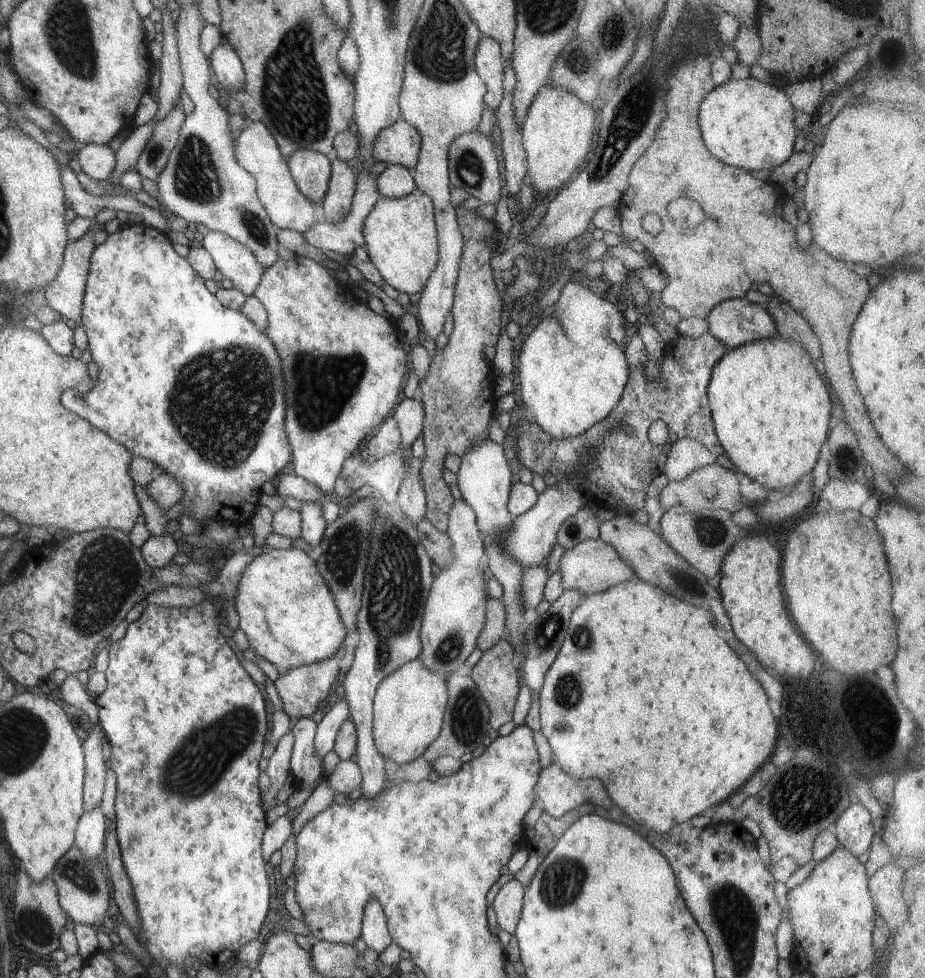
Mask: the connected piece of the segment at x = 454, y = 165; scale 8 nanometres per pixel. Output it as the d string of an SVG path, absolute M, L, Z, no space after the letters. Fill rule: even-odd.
M471 130L451 140L448 148L448 180L451 187L459 187L467 197L473 196L483 204L496 204L501 196L499 170L493 151L493 138L481 132Z

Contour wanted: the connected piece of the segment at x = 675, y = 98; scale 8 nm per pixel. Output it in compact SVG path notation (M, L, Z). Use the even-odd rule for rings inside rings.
M689 56L687 60L681 60L675 68L669 70L669 76L664 80L667 83L665 92L665 118L658 124L657 130L653 132L653 140L649 146L643 150L637 162L633 164L627 175L626 192L620 198L620 205L617 209L618 217L622 227L623 238L625 241L639 240L644 248L653 256L654 263L661 267L667 274L667 286L661 290L660 301L669 308L678 311L682 319L687 317L699 317L705 319L707 313L722 300L743 298L753 282L769 282L775 296L783 298L795 312L798 312L806 321L807 325L817 336L821 349L821 360L825 367L825 377L829 382L831 392L837 396L844 411L844 420L850 424L855 432L859 450L865 459L867 473L871 478L870 489L879 498L878 492L887 494L897 502L897 490L895 482L899 488L901 476L899 460L891 460L891 457L883 455L880 448L881 441L875 434L874 427L867 416L865 406L861 400L861 394L857 390L852 370L848 359L848 340L851 326L857 316L863 302L867 300L870 292L865 278L860 278L855 272L851 271L850 265L844 261L837 260L829 256L823 250L813 245L812 248L801 248L795 240L795 227L789 225L783 218L775 214L775 208L781 203L777 203L779 191L773 188L773 184L768 181L761 181L752 177L745 169L723 164L713 158L701 138L700 128L697 122L699 103L705 95L713 90L715 86L711 80L710 56ZM675 200L689 200L693 206L697 204L697 212L701 210L703 218L699 226L691 228L681 228L679 234L685 238L687 236L697 236L705 234L709 238L709 256L673 256L669 250L669 218L679 222L675 216L675 206L669 206ZM645 214L655 214L663 228L661 228L661 240L656 236L647 233L641 227L641 218Z

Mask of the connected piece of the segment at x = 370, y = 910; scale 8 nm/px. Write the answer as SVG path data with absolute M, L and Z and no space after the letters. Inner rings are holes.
M369 898L363 906L359 935L367 948L377 954L385 950L392 941L386 925L384 910L375 898Z

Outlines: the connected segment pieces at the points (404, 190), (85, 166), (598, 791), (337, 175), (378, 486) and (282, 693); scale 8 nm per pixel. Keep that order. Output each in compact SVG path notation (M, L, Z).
M386 165L385 170L376 176L378 193L384 197L401 198L415 191L412 171L401 165Z
M87 143L75 156L81 171L93 180L105 180L113 172L114 152L107 145Z
M553 762L540 768L534 789L543 805L542 810L553 818L560 817L585 801L605 808L611 806L605 788L597 778L574 779Z
M330 157L331 176L322 199L323 216L327 224L337 224L349 214L351 197L355 192L355 169L339 158Z
M396 449L395 452L374 459L371 464L364 462L358 451L350 454L343 461L339 476L333 484L333 492L337 496L347 498L352 496L357 488L368 484L373 488L374 495L394 501L401 480L405 476L405 464L407 464L401 454L403 452Z
M341 645L337 649L337 652L335 652L331 658L327 658L327 660L298 666L297 668L291 668L291 670L280 672L273 684L281 700L282 710L288 717L308 717L318 709L319 702L325 700L325 696L327 696L327 692L329 692L333 680L335 680L338 675L339 660L341 660L343 656L343 650L345 650L345 648Z

